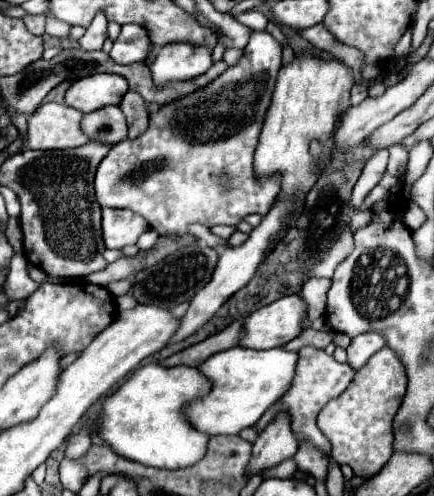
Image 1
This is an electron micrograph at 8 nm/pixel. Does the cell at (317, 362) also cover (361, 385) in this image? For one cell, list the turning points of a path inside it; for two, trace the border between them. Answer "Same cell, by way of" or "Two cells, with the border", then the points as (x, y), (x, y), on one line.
Two cells, with the border (331, 456), (331, 442), (318, 428), (317, 417), (320, 410), (330, 400), (338, 398), (349, 388), (357, 371)

